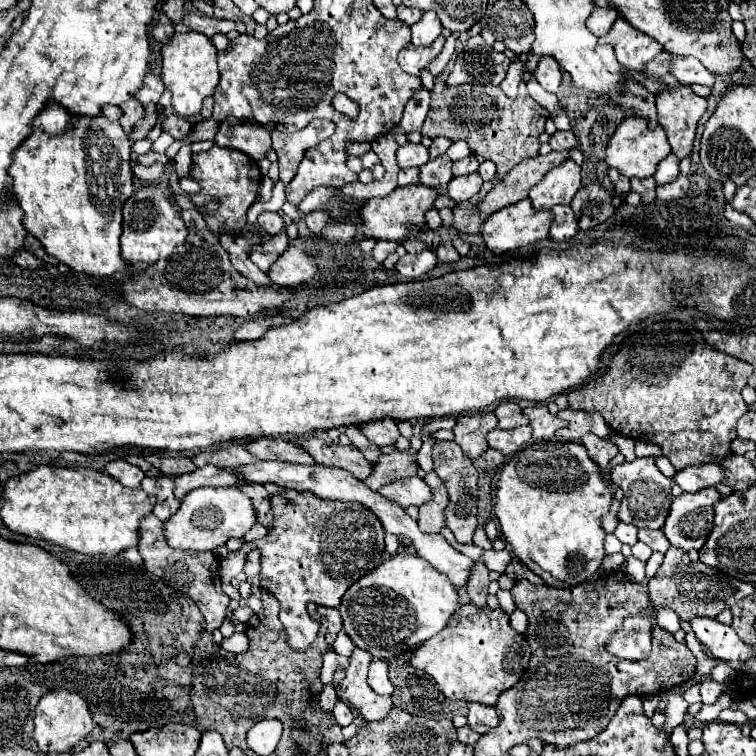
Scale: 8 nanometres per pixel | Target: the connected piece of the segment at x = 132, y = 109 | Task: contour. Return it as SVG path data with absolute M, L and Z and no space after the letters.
M129 98L127 102L123 102L121 108L123 108L123 118L121 118L119 122L121 122L123 130L125 130L127 134L131 134L135 122L145 116L145 110L143 110L143 106L141 106L135 98Z

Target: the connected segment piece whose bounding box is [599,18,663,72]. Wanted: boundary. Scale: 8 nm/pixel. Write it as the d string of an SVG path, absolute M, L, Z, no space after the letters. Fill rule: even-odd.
M617 18L613 28L599 38L599 44L611 44L615 48L617 60L629 70L645 70L645 64L653 60L663 46L651 36L635 30L623 18Z

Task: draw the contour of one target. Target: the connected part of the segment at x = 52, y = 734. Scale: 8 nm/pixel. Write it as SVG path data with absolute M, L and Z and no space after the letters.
M57 688L47 692L37 708L35 708L35 732L33 738L43 754L59 754L59 752L69 752L73 750L75 744L79 744L89 732L93 730L91 722L91 712L87 702L83 700L81 694L71 692L67 688Z

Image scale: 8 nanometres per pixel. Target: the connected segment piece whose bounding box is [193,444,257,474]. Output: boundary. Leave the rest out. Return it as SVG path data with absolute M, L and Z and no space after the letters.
M231 444L231 446L223 446L221 450L215 452L199 452L195 458L195 466L203 468L205 464L213 464L221 470L231 470L233 474L237 474L243 466L247 464L255 464L257 458L253 454L249 454L243 446L239 444Z

